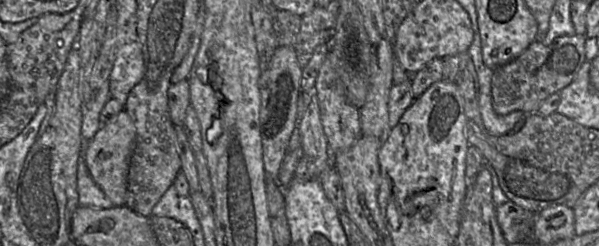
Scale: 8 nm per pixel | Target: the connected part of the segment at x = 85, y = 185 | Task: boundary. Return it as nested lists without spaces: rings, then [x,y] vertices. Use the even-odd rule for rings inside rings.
[[[84,142],[79,160],[77,173],[77,190],[79,205],[96,209],[109,209],[114,205],[104,191],[93,180],[85,161],[87,142]]]

